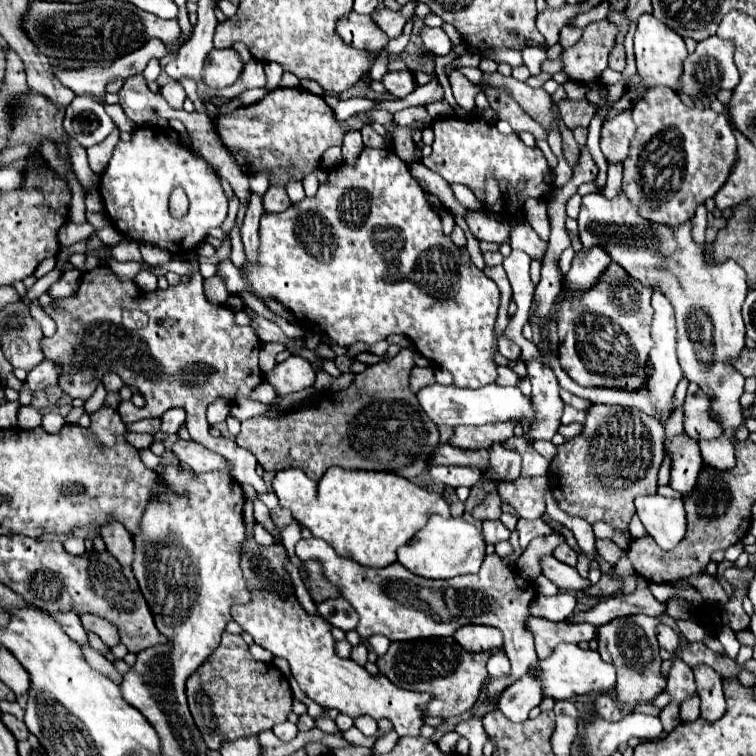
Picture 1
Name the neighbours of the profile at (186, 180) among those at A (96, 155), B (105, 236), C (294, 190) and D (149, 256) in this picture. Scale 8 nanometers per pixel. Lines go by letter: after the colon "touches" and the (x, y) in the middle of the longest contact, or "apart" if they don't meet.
A: touches (109, 158)
B: touches (117, 229)
C: apart
D: touches (157, 246)

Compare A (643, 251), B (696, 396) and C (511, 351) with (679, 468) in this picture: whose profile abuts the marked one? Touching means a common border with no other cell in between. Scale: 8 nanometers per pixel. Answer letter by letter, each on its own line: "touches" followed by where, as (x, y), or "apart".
A: touches (701, 458)
B: touches (691, 436)
C: apart

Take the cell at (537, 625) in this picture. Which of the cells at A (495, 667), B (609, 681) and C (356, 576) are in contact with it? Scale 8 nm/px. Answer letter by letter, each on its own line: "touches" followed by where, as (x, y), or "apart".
A: apart
B: touches (555, 647)
C: touches (532, 637)

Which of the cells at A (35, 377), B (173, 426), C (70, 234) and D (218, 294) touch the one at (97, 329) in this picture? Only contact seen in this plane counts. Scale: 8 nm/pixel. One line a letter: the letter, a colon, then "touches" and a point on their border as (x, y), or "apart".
A: touches (55, 367)
B: touches (175, 407)
C: apart
D: touches (208, 299)

